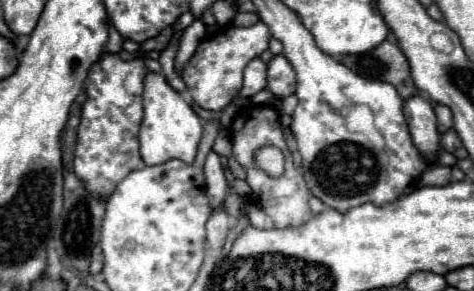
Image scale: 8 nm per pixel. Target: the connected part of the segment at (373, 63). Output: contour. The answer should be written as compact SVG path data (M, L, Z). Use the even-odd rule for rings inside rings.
M383 41L379 47L363 55L347 55L345 61L343 57L339 57L339 61L367 79L379 79L391 83L401 93L403 99L417 95L417 87L411 81L407 57L399 49L399 45L391 41Z

